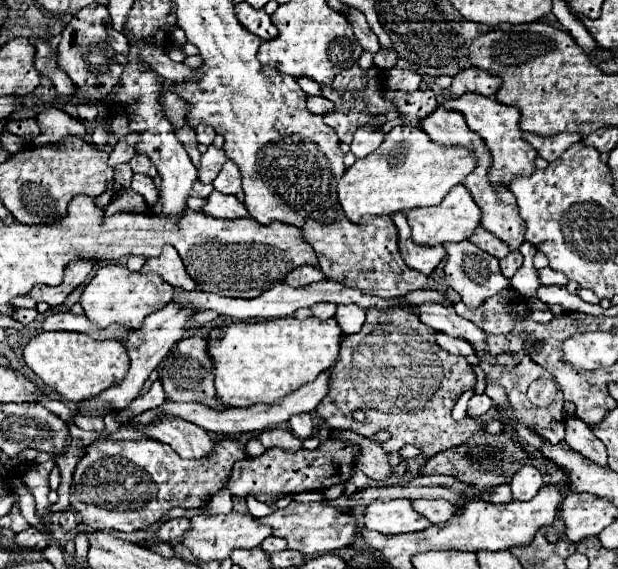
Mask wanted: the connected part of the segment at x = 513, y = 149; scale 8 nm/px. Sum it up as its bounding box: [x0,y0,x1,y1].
[439,93,537,183]

